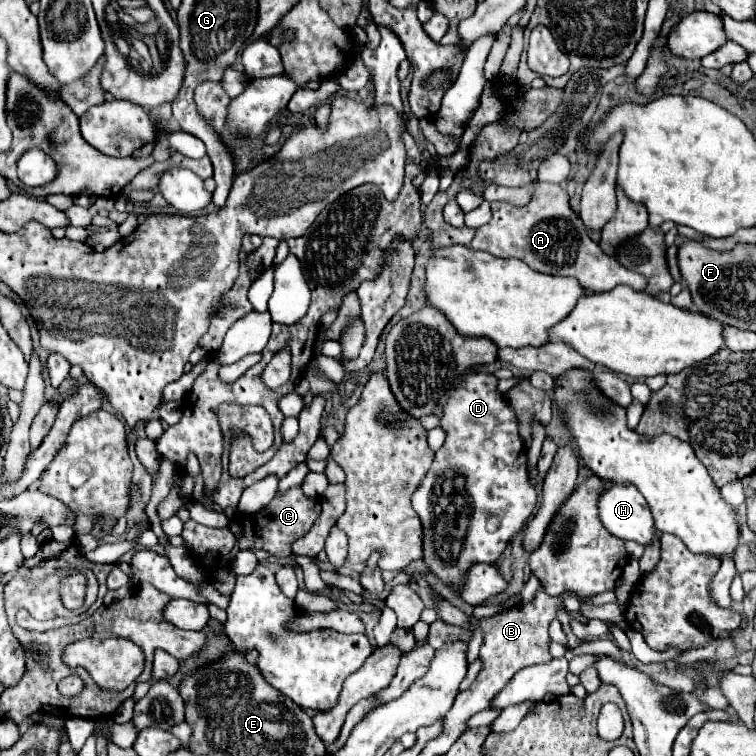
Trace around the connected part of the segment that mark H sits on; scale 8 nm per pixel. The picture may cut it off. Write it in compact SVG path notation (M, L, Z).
M612 483L610 489L600 493L598 511L602 525L614 537L632 539L646 545L656 535L648 503L634 485Z

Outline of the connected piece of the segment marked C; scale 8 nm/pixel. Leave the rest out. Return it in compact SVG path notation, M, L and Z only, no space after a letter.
M300 487L288 489L286 493L276 495L266 509L262 509L256 515L246 515L234 523L230 523L232 533L240 539L240 549L264 549L274 557L288 557L292 553L290 545L292 541L304 537L316 519L320 517L320 501L314 497L306 497Z

